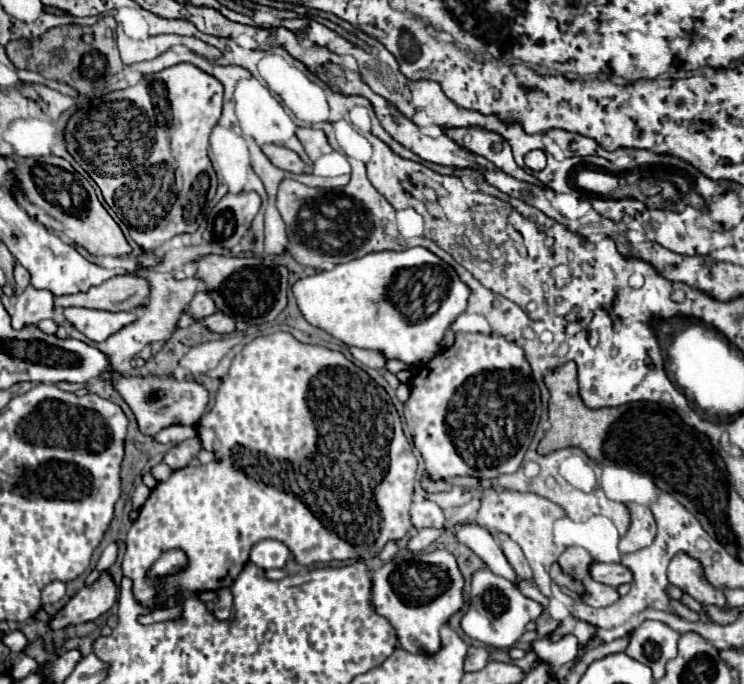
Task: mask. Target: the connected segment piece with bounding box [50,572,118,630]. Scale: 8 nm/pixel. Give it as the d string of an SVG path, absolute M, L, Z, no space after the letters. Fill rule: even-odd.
M104 572L96 588L82 588L68 600L68 604L50 620L50 628L60 630L66 626L76 626L88 620L96 620L98 616L102 616L112 608L112 604L116 602L116 594L118 590L110 574Z

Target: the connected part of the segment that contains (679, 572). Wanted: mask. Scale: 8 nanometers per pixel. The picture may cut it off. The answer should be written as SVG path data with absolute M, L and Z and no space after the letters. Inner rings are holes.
M678 552L668 564L668 582L682 588L690 596L694 596L702 604L714 604L718 608L726 606L726 598L722 590L714 588L704 574L704 566L688 556L686 552Z

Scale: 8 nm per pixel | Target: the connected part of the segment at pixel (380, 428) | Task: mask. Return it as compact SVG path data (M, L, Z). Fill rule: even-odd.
M274 332L252 340L232 360L212 410L202 416L198 424L198 436L206 450L216 450L218 460L180 468L168 480L158 482L146 504L140 508L140 516L126 538L122 572L132 578L134 596L142 606L152 607L158 594L172 596L178 588L185 592L230 588L248 562L252 546L266 538L284 542L298 564L366 560L378 556L386 542L406 536L412 526L408 510L412 504L416 456L402 434L400 416L390 404L386 390L376 386L376 382L362 368L346 360L342 352L302 344L288 332ZM308 412L314 418L312 424L308 422ZM278 472L288 478L288 486L306 504L284 488ZM324 492L334 496L324 498ZM168 548L184 548L188 554L188 572L154 582L146 572L152 566L152 560Z

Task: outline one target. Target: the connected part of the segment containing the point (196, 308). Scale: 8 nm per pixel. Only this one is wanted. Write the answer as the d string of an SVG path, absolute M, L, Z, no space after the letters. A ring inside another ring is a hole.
M198 292L194 296L194 300L190 302L190 312L196 316L196 320L204 320L206 316L214 314L216 306L214 306L214 300L210 298L210 294L208 292Z

